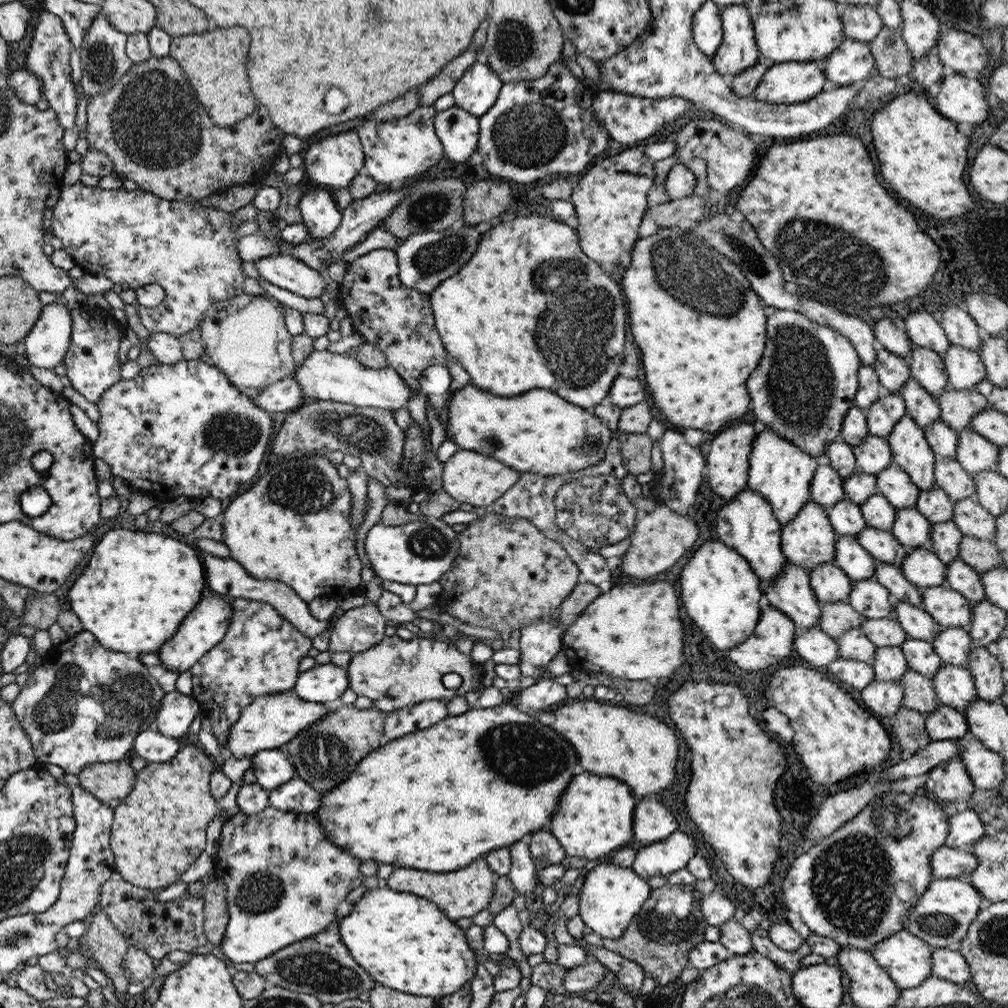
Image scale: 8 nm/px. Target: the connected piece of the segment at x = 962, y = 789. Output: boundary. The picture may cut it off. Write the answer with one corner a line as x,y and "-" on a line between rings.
959,758
935,764
927,774
923,791
941,804
969,800
974,786

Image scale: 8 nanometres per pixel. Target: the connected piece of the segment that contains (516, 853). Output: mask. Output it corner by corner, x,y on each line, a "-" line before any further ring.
525,834
524,838
507,846
510,856
510,869
506,877
510,880
515,892
519,892
526,899
532,897
531,894
535,890
535,882
538,879
528,851
529,837
529,834

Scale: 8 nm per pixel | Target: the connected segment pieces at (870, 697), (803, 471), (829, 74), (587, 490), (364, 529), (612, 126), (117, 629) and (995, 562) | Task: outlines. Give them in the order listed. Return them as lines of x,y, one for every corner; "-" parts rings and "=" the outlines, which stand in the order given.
873,680
856,698
870,714
881,718
893,717
902,706
904,695
897,683
=
758,423
756,427
757,434
749,450
746,486
763,498
763,501
771,508
775,520
780,526
785,526
810,501
809,486
819,462
815,456
809,456
801,448
793,446
789,440
777,436
773,430
767,430
765,426
760,426
=
844,38
843,42
831,54
827,54
827,58
823,61
825,78
839,86
863,80
874,68
869,45
855,39
=
574,475
569,482
559,486
553,496
555,525
569,538
589,549
591,547
600,549
630,537
638,515
635,507
623,493
620,483
620,480
608,475
595,477
=
367,479
367,512
365,513
365,518
362,520
361,524
357,528
357,540
355,540
355,552
361,560
361,566
369,566
369,560
365,557
363,552
363,540
365,535
371,529
371,527
378,523
380,513
382,508
387,502
384,496
384,487
375,479
=
615,90
598,92
595,94
593,102
591,102
593,117
607,131
609,138
627,146
631,146
633,143
639,142
639,140
644,142
648,136
651,136
663,124
675,120
686,107
690,110
691,106
693,106
691,102
687,104
679,97
653,100
619,93
=
123,528
109,529
101,540
94,542
87,568
68,589
69,610
79,619
82,630
90,632
107,650
132,656
141,652
157,652
161,644
165,644
177,632
177,626
185,614
189,614
201,597
206,595
205,571
199,559
199,550
191,544
187,546
184,539
=
962,535
957,554
959,559
980,574
1003,566
1003,559
991,541

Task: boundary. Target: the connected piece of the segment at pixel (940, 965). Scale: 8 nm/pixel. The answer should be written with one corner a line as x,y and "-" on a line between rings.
957,947
935,948
931,952
933,977
963,986
969,981
969,965

